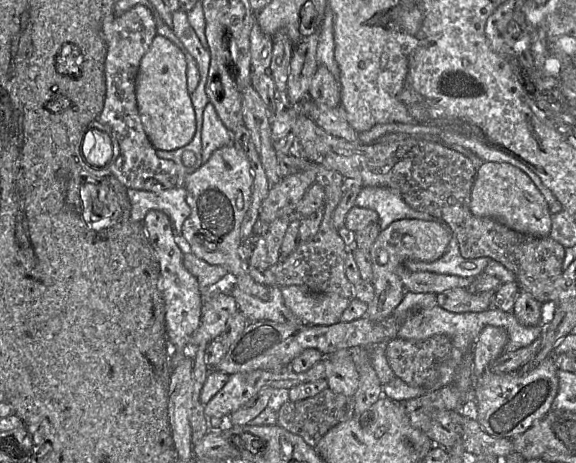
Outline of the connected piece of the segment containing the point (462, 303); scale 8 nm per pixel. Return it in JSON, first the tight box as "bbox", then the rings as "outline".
{"bbox":[436,288,494,313],"outline":[[[457,288],[437,294],[436,305],[453,313],[482,312],[492,307],[494,293],[471,293],[468,288]]]}

